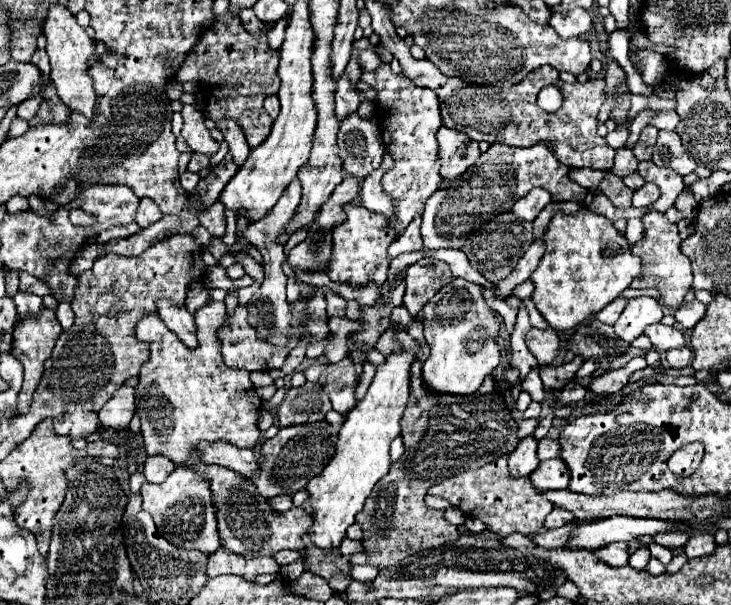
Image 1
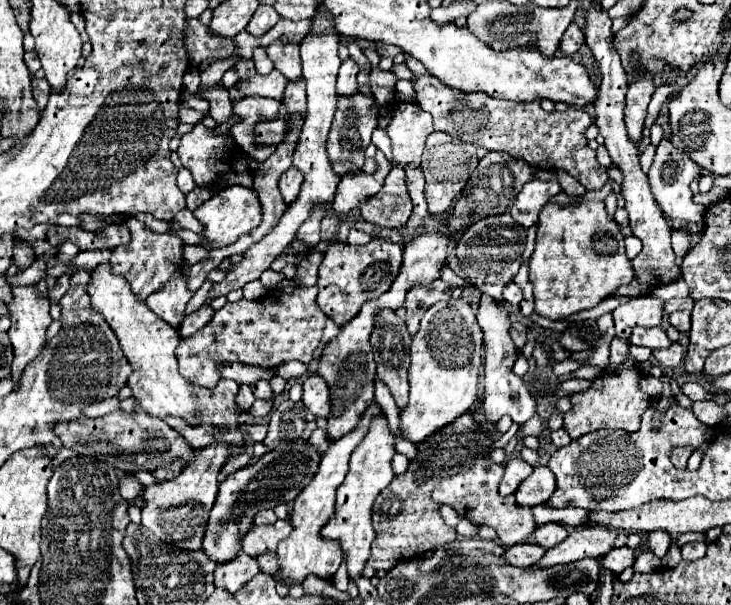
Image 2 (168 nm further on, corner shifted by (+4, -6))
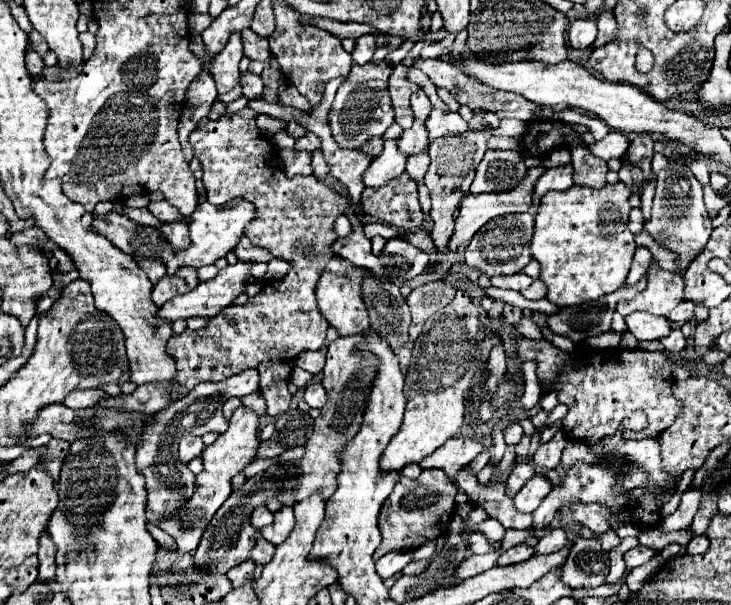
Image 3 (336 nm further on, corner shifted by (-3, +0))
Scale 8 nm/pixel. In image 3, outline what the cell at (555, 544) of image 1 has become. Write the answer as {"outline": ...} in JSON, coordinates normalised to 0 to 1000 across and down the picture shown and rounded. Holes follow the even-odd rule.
{"outline":[[[714,898],[714,901],[706,901],[706,904],[689,911],[689,914],[681,921],[681,934],[703,934],[703,931],[714,931],[714,927],[725,924],[728,914],[731,914],[728,904],[717,901],[717,898]]]}

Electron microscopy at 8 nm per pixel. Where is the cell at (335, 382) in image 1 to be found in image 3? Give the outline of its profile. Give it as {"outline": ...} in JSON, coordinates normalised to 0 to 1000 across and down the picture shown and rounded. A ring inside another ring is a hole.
{"outline":[[[427,633],[416,643],[416,663],[430,676],[440,676],[443,666],[449,663],[449,653],[438,633]]]}

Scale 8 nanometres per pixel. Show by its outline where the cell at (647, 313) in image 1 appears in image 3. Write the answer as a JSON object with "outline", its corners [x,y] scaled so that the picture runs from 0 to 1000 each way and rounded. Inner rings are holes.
{"outline":[[[889,431],[886,451],[884,451],[884,478],[873,484],[862,498],[848,498],[845,517],[862,521],[867,514],[886,514],[892,521],[914,521],[930,498],[933,498],[933,478],[936,464],[930,451],[908,448],[897,438],[897,431]]]}

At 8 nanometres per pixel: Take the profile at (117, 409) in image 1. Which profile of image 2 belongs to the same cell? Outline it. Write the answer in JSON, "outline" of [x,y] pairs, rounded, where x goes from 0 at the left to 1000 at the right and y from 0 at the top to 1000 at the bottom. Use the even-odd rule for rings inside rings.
{"outline":[[[155,656],[155,660],[144,660],[144,663],[133,663],[133,666],[124,666],[122,673],[116,673],[116,686],[119,689],[138,689],[138,686],[146,686],[146,683],[155,683],[155,679],[163,679],[163,660]]]}

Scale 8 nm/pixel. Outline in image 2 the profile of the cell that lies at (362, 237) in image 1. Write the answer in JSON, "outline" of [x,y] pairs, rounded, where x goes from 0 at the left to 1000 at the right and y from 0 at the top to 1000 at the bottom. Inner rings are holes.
{"outline":[[[508,392],[502,405],[477,405],[477,402],[450,402],[442,435],[436,438],[436,488],[434,501],[447,524],[453,524],[461,537],[472,537],[477,527],[488,521],[494,504],[505,494],[527,484],[543,448],[549,441],[551,408],[535,402],[524,392]]]}

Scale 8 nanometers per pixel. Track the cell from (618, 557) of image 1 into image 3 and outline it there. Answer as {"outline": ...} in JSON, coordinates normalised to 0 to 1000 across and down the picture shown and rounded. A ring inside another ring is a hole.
{"outline":[[[873,901],[873,904],[862,907],[859,914],[854,914],[852,924],[859,939],[869,939],[891,926],[895,917],[897,917],[895,907]]]}

